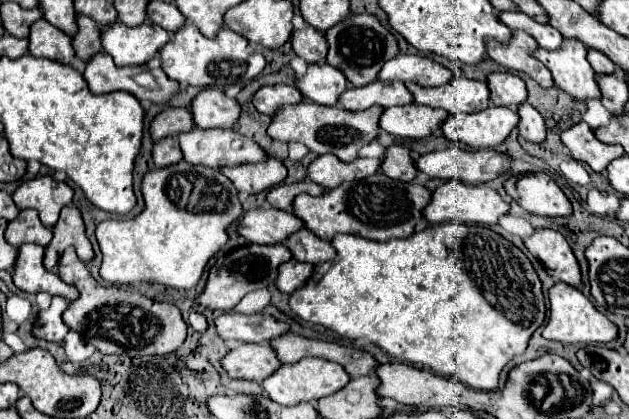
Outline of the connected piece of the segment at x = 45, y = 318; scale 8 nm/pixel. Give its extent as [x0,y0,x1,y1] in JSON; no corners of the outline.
[33,297,69,343]

